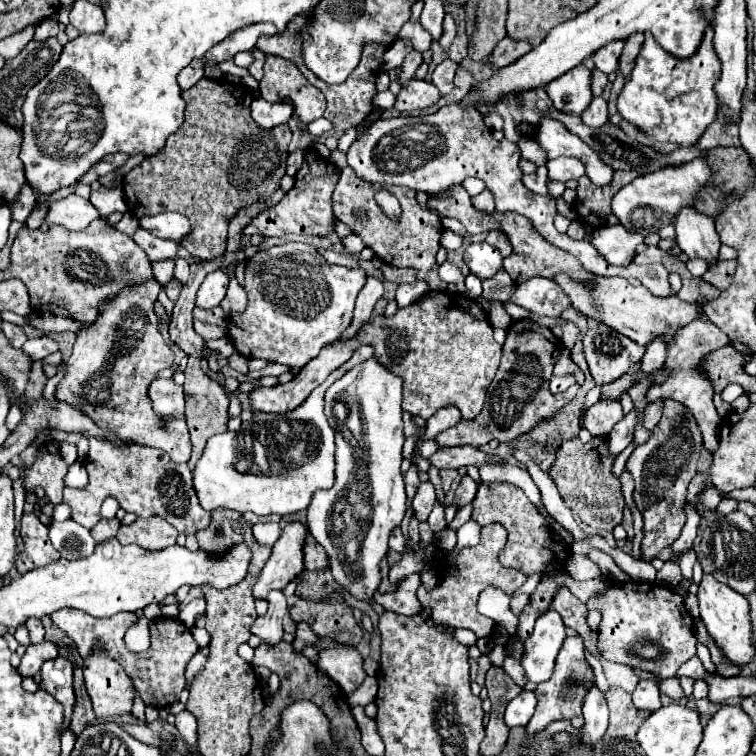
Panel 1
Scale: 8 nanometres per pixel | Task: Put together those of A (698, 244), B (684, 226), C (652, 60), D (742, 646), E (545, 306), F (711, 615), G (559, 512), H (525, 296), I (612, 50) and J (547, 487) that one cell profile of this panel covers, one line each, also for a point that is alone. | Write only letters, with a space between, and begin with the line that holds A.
A B
C
D F
E H
G J
I

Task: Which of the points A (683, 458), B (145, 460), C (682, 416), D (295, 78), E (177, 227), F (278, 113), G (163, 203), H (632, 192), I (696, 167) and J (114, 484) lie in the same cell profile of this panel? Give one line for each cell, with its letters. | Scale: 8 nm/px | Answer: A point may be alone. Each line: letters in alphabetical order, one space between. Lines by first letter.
A C
B J
D
E
F
G
H I

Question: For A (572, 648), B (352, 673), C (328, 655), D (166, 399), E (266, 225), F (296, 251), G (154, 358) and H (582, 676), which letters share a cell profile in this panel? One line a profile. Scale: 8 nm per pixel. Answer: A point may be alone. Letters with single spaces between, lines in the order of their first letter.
A H
B C
D
E
F
G

